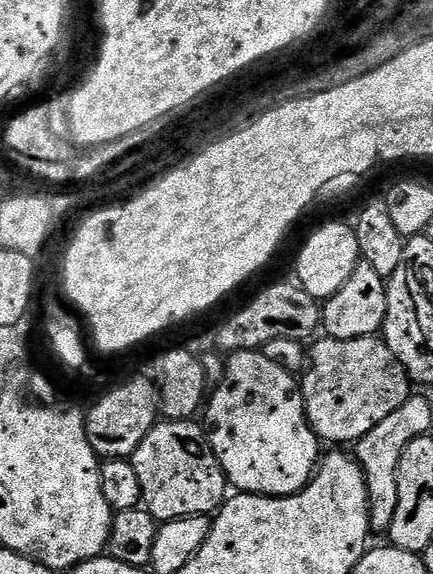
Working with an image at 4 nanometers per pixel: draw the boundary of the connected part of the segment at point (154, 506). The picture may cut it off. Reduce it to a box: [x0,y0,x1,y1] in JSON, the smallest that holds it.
[131,421,227,521]

